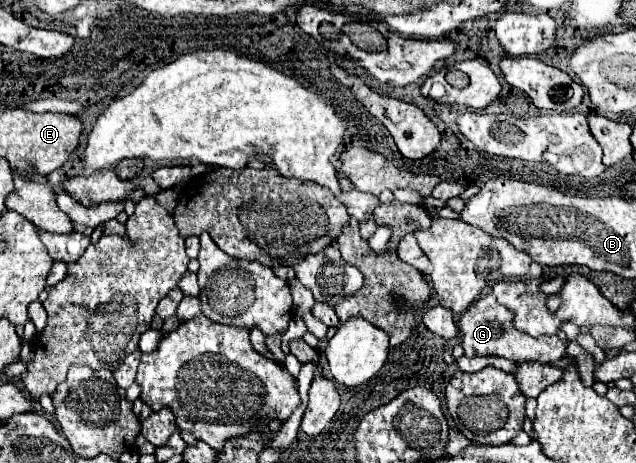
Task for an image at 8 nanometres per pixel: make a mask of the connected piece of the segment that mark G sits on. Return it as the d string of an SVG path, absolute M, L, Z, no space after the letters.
M484 296L476 300L458 320L458 328L462 332L462 348L466 356L502 356L512 362L540 362L540 364L550 364L556 362L564 356L568 340L560 340L558 336L540 336L532 338L530 334L518 332L510 328L510 312L494 300L494 296Z

